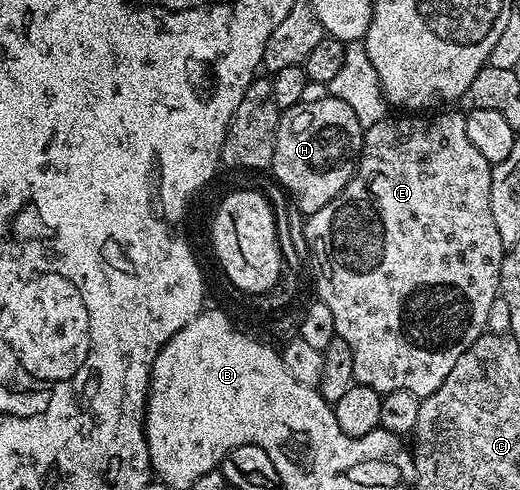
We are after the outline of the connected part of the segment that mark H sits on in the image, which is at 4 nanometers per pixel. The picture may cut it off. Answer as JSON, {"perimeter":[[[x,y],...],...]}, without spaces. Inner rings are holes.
{"perimeter":[[[326,94],[325,99],[312,99],[306,98],[300,103],[296,103],[293,107],[284,108],[280,112],[277,121],[277,132],[275,133],[275,141],[273,142],[273,161],[271,164],[271,172],[273,171],[272,178],[276,180],[281,187],[284,188],[285,194],[291,200],[292,206],[298,207],[302,216],[308,217],[311,213],[315,213],[319,209],[323,209],[323,205],[327,205],[327,201],[331,201],[336,195],[347,185],[347,181],[351,181],[355,164],[359,158],[359,152],[363,146],[363,128],[359,125],[359,117],[355,117],[355,112],[349,108],[344,101],[339,101],[334,95]]]}

